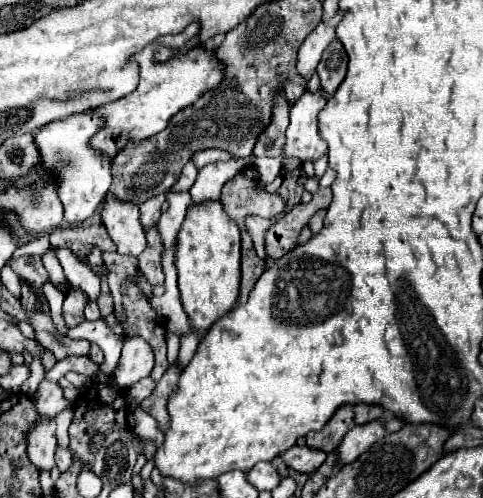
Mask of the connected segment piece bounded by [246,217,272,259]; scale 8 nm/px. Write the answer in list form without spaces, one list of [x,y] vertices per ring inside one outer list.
[[[246,217],[246,231],[250,233],[252,241],[254,241],[254,249],[258,253],[260,259],[266,257],[264,251],[264,231],[272,225],[272,219],[260,219],[260,217]]]

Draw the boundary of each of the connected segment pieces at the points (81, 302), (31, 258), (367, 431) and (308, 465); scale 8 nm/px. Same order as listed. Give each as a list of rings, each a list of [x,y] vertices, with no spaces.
[[[72,287],[72,291],[64,299],[64,321],[68,327],[74,327],[84,321],[84,305],[88,303],[88,297],[82,289]]]
[[[24,255],[18,259],[12,259],[9,265],[20,278],[30,281],[36,289],[42,289],[42,285],[48,281],[48,273],[38,255]]]
[[[380,421],[374,423],[366,423],[366,425],[354,425],[348,435],[342,439],[336,455],[336,467],[342,467],[346,463],[354,463],[358,459],[358,455],[366,453],[378,439],[382,439],[386,435],[384,425]]]
[[[290,447],[288,451],[284,451],[280,455],[280,459],[294,471],[298,473],[312,473],[316,471],[324,461],[326,455],[322,455],[322,451],[310,451],[310,447]]]

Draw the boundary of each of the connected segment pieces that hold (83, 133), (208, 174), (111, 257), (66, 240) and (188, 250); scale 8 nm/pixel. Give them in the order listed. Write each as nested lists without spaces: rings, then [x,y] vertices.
[[[74,113],[66,119],[52,121],[38,129],[34,135],[34,143],[40,153],[40,167],[56,173],[58,181],[58,199],[64,205],[68,223],[86,221],[106,197],[112,183],[112,157],[90,147],[90,139],[100,133],[104,127],[104,117],[98,113]]]
[[[232,157],[226,163],[204,165],[198,171],[196,183],[190,187],[190,195],[192,195],[190,205],[198,205],[198,203],[206,203],[206,201],[218,201],[224,183],[230,181],[236,173],[240,173],[242,167],[252,159],[254,157],[246,157],[246,159],[234,159]]]
[[[104,253],[102,255],[106,269],[108,269],[108,285],[114,297],[114,315],[116,319],[124,325],[124,335],[126,337],[142,337],[150,343],[154,355],[156,355],[156,365],[150,373],[150,377],[154,381],[160,381],[160,377],[164,375],[164,371],[168,369],[168,361],[166,361],[166,319],[162,319],[162,315],[158,315],[150,303],[146,301],[146,297],[142,295],[142,291],[138,289],[136,283],[132,283],[130,279],[140,275],[138,273],[138,259],[132,255],[118,255],[118,253]]]
[[[66,225],[56,227],[50,235],[50,243],[54,247],[66,247],[74,255],[80,255],[82,259],[90,255],[90,251],[96,247],[100,251],[116,251],[112,239],[106,233],[104,225]]]
[[[222,203],[188,211],[178,233],[176,269],[184,311],[194,331],[208,331],[216,319],[236,305],[240,295],[240,229],[222,211]]]

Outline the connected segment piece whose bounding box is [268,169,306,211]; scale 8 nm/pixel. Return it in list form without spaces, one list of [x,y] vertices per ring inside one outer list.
[[[282,169],[280,175],[276,177],[276,181],[272,181],[268,185],[268,193],[278,193],[280,197],[284,197],[286,211],[290,211],[296,203],[301,202],[304,181],[306,181],[306,175],[302,169],[296,169],[296,171]]]

